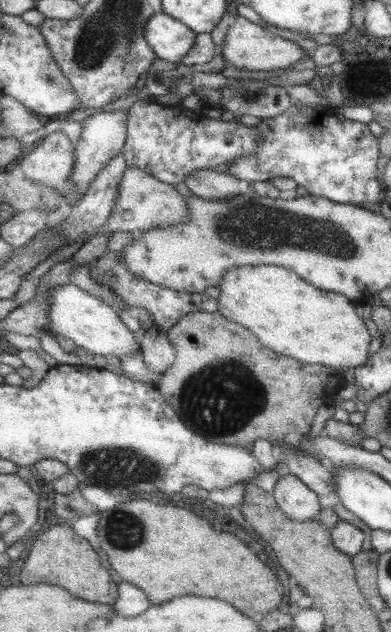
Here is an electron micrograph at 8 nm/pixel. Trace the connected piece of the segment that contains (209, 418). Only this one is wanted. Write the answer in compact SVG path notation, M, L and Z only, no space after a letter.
M200 310L199 312L188 313L176 325L169 328L167 336L170 343L173 343L175 347L175 360L170 370L162 375L162 380L158 383L157 388L188 426L191 426L193 430L196 430L196 433L199 433L202 437L207 437L212 442L240 446L250 451L252 450L253 443L260 438L267 439L270 443L280 443L292 433L296 433L298 436L309 433L311 426L315 425L314 417L316 417L318 409L322 405L332 402L341 387L347 384L345 381L345 371L342 371L342 369L319 364L305 364L276 353L264 347L261 341L249 329L240 328L239 324L230 321L218 312L208 313Z

